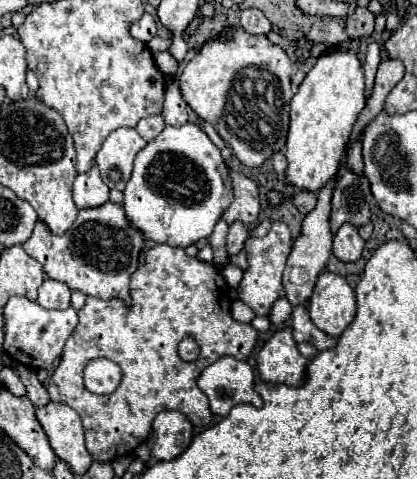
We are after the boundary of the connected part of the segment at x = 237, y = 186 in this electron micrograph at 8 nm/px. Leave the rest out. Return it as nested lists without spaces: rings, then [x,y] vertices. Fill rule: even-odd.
[[[230,172],[230,176],[232,176],[232,186],[234,186],[234,202],[222,214],[222,220],[226,224],[242,222],[246,226],[252,226],[252,224],[256,224],[258,214],[260,214],[258,186],[250,178],[246,178],[238,172]]]

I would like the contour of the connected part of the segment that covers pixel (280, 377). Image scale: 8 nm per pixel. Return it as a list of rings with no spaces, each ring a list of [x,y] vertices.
[[[292,328],[278,330],[258,352],[258,374],[264,382],[298,386],[304,380],[308,360],[294,346]]]

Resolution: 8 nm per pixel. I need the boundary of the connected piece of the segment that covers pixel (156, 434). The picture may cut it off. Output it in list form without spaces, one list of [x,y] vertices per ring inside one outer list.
[[[166,410],[154,418],[154,426],[148,438],[154,460],[174,460],[180,456],[194,436],[190,420],[182,412]]]

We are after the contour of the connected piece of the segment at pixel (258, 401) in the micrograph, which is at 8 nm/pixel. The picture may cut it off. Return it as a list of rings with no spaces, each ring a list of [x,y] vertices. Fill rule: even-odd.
[[[224,356],[210,364],[198,378],[198,388],[208,396],[210,410],[226,416],[236,404],[262,406],[262,398],[254,392],[254,372],[248,362]]]

